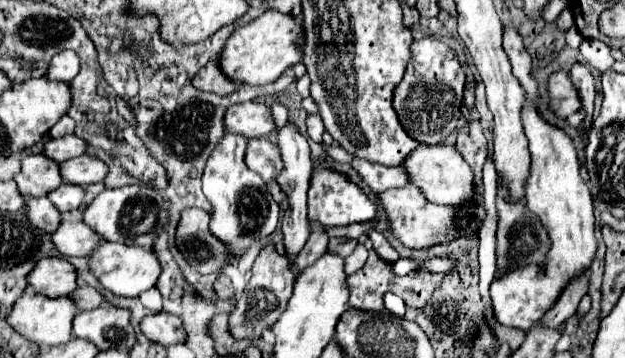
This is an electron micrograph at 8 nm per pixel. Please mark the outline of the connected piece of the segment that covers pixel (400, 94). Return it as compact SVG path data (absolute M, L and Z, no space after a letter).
M423 37L411 45L411 61L407 65L403 81L395 87L393 107L399 115L403 129L425 145L443 143L445 137L455 131L455 107L463 101L463 69L455 51L437 37Z

